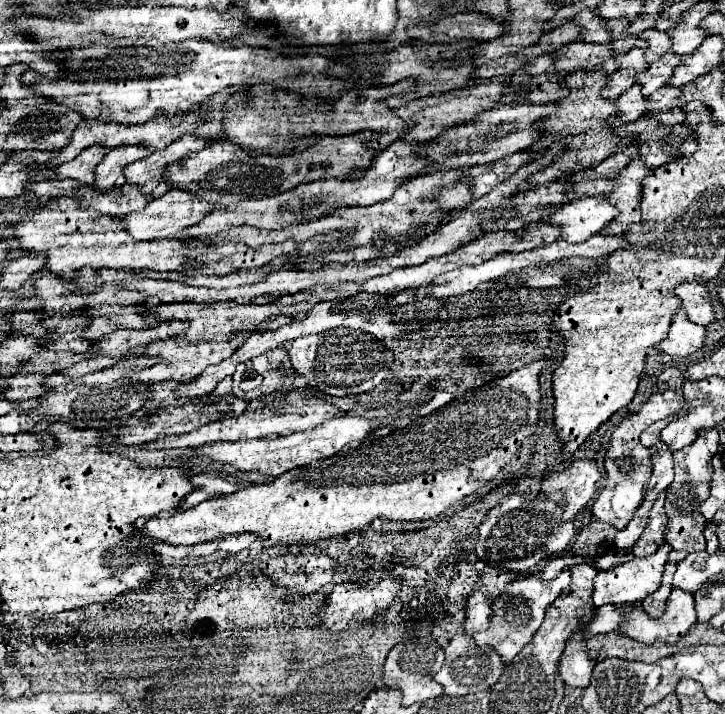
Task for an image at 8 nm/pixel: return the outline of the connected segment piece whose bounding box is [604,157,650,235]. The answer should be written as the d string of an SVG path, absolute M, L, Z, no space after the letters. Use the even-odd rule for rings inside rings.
M636 157L632 159L632 163L618 175L614 191L608 195L608 199L612 199L612 203L616 203L620 207L620 215L618 219L614 219L608 227L604 227L604 233L610 235L618 235L618 233L626 233L626 229L640 221L640 197L642 197L642 179L650 173L650 167L646 167L646 163Z

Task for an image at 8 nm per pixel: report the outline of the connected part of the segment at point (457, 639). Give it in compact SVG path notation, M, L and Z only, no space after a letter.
M458 633L452 637L452 641L448 643L448 647L444 649L446 653L446 661L442 665L442 669L434 675L434 681L442 685L444 695L448 697L462 697L462 695L470 695L470 693L478 693L482 689L492 687L492 683L498 681L498 677L504 671L504 663L500 659L500 655L496 655L496 651L492 651L492 647L480 647L474 643L474 639L470 635Z

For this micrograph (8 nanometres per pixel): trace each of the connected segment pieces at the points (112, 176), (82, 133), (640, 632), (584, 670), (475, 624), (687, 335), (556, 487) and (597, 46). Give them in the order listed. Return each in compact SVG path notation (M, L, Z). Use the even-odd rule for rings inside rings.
M138 145L112 149L96 165L92 189L98 191L98 193L112 193L112 191L120 189L120 183L124 183L122 167L132 163L132 161L136 161L136 159L144 159L148 153L152 153L152 149L144 149L144 147L138 147Z
M82 121L74 131L68 141L68 147L56 151L56 157L48 161L48 167L56 167L64 161L72 161L84 147L92 145L106 145L106 147L116 147L118 145L118 127L116 123L102 123L102 121Z
M672 591L666 603L666 611L660 619L650 619L642 609L622 611L618 633L642 643L676 643L696 623L694 597L686 591Z
M580 633L572 635L560 657L558 673L560 679L574 689L586 689L590 683L590 673L594 669L594 659L588 657L588 649Z
M478 589L468 597L468 601L466 601L466 623L464 623L466 633L476 633L476 631L490 627L492 603L494 603L494 599L484 589Z
M680 309L672 317L668 339L664 343L658 343L656 349L674 357L688 357L704 347L706 337L708 337L708 329L704 325L692 323L686 317L686 313Z
M578 459L570 467L550 473L542 483L542 493L554 501L566 497L562 519L572 519L602 487L602 475L594 459Z
M574 41L568 47L556 51L554 57L556 57L556 71L564 73L594 71L598 67L602 67L608 73L614 73L614 69L618 69L618 61L610 43Z

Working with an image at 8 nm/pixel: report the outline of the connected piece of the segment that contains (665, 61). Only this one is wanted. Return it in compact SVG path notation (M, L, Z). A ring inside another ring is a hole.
M664 53L664 55L658 57L656 61L652 61L650 67L648 67L648 71L644 71L644 73L638 75L638 83L642 85L642 95L648 97L648 95L652 95L656 89L664 87L682 59L684 59L682 55Z

